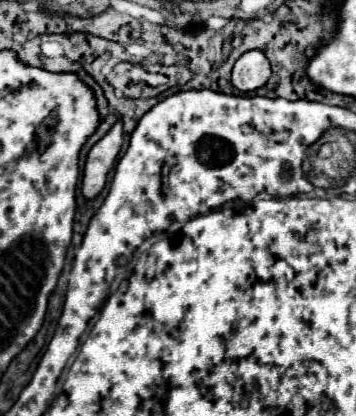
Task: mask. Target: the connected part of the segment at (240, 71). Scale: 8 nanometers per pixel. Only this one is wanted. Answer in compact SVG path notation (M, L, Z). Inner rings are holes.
M261 51L243 53L231 73L231 83L239 91L255 91L267 83L271 77L271 67Z

